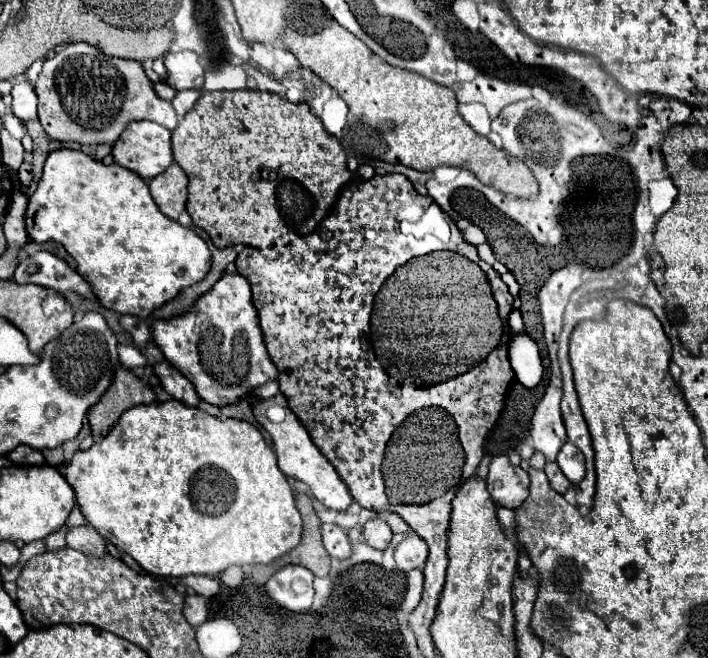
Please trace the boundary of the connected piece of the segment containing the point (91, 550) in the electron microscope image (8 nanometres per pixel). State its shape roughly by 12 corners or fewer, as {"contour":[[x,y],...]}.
{"contour":[[92,525],[68,529],[66,545],[102,557],[106,543]]}

